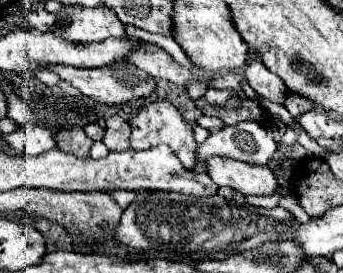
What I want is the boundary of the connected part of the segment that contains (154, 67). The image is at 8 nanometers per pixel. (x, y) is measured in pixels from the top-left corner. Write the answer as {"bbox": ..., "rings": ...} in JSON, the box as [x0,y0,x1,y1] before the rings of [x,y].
{"bbox":[127,43,195,87],"rings":[[[139,43],[139,49],[133,49],[133,53],[129,53],[127,59],[135,67],[153,75],[155,79],[167,79],[167,81],[173,81],[175,85],[181,85],[181,87],[185,87],[187,81],[195,79],[191,75],[191,71],[181,67],[179,63],[175,63],[173,57],[165,49],[151,45],[151,43]]]}

